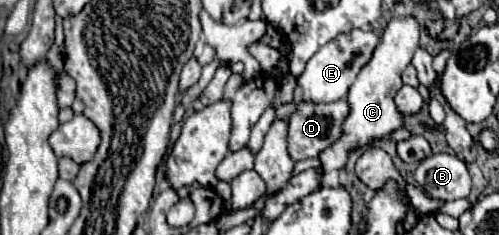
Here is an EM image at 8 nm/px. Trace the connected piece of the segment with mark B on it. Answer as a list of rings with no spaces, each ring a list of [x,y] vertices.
[[[449,153],[425,157],[415,169],[415,179],[427,195],[443,201],[467,197],[471,189],[471,175],[465,163]]]

